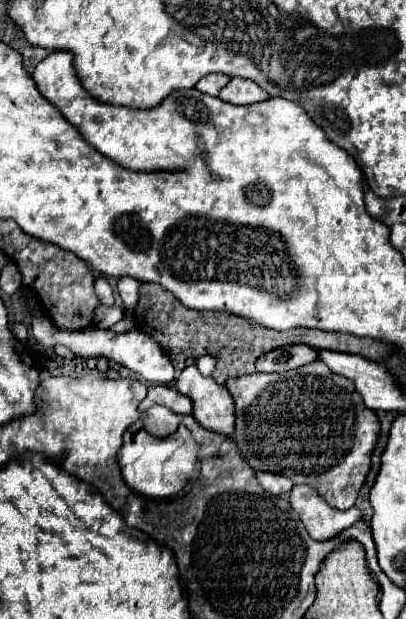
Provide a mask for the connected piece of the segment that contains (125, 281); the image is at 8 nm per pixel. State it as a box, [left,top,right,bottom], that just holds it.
[117,278,139,310]

